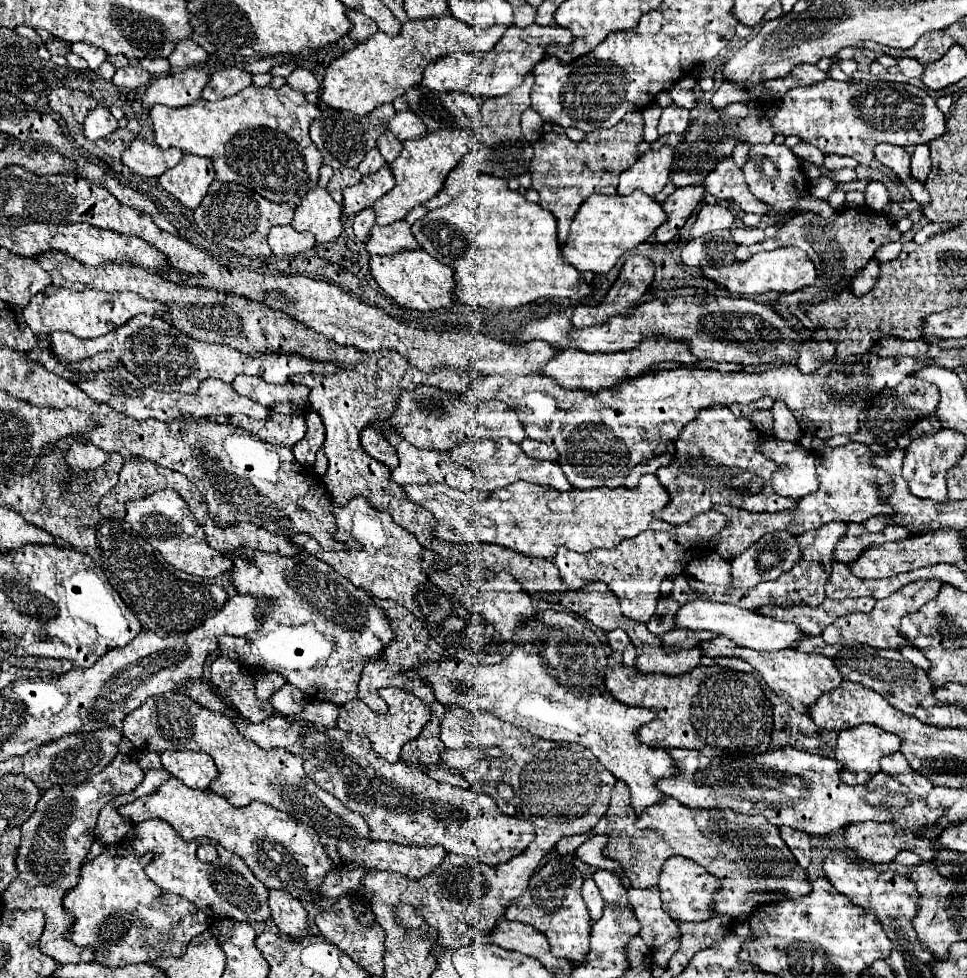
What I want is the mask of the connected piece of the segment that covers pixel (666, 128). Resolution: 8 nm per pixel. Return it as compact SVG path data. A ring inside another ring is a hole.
M669 105L663 109L661 113L661 121L659 121L659 135L665 135L665 133L683 133L687 129L687 123L689 123L689 109L683 109L676 105Z

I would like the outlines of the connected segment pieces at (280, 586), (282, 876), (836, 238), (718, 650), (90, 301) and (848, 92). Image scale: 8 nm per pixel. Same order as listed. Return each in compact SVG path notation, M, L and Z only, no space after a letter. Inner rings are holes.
M243 549L241 555L227 553L233 561L231 569L231 583L239 595L251 595L255 599L265 599L261 607L261 623L259 627L245 635L245 637L219 637L219 651L221 655L243 663L247 669L255 671L275 671L285 677L287 683L303 689L315 699L327 699L331 703L347 703L357 697L357 683L363 665L369 661L371 655L381 653L387 643L395 637L387 615L383 609L373 605L373 599L363 591L357 589L351 581L335 575L331 567L319 561L315 555L301 553L293 557L283 557L265 551L249 551Z
M169 777L155 793L139 797L127 805L115 807L117 813L133 823L147 819L167 821L183 841L193 841L199 837L209 837L223 845L225 849L239 853L253 875L267 889L285 889L295 899L315 901L315 891L331 871L333 861L327 857L319 835L307 825L297 823L291 815L273 809L261 801L251 801L247 807L233 807L223 795L215 791L189 789L181 779Z
M867 205L843 207L835 215L833 221L827 221L821 215L815 215L811 211L797 213L777 229L777 235L773 239L763 239L761 243L755 243L755 245L737 245L735 257L737 257L737 261L743 261L759 251L787 247L787 245L799 247L811 257L811 261L815 263L815 267L819 271L817 281L815 281L815 285L803 287L794 293L777 293L777 299L771 306L785 309L789 305L805 304L809 301L819 303L819 301L827 299L827 295L835 295L835 291L841 291L841 287L847 285L847 277L853 275L855 269L863 267L873 257L873 253L879 245L883 245L887 241L899 241L899 239L901 239L901 231L897 229L895 221L889 215L875 211ZM797 301L802 303L797 303Z
M721 635L713 637L711 641L701 641L697 645L697 649L703 655L709 655L709 657L739 657L739 659L751 663L761 673L765 683L773 689L773 693L779 699L783 699L785 703L789 703L799 713L807 713L807 707L811 707L811 703L815 703L815 699L821 693L839 687L839 683L843 681L843 677L839 675L835 663L831 659L823 657L823 655L799 653L799 651L793 651L793 649L755 651L755 649L743 649L743 647L729 647L729 641Z
M50 285L41 293L34 295L22 310L25 323L37 335L45 335L51 331L67 331L67 333L81 337L81 339L101 337L139 313L163 319L165 315L169 315L169 307L163 303L157 303L157 301L147 301L135 293L113 293L111 295L111 293L95 291L95 289L76 292ZM31 315L33 315L33 319L41 319L41 321L31 321Z
M825 79L807 87L795 87L779 101L777 113L771 117L775 133L797 135L821 149L853 157L859 165L869 165L873 149L879 143L919 145L943 135L945 115L935 105L935 99L915 85L895 81L833 81Z

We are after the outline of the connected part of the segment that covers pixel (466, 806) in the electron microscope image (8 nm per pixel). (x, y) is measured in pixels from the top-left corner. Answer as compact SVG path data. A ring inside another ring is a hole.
M201 679L183 685L179 691L187 693L211 711L227 711L227 715L235 717L239 731L243 731L243 735L259 747L283 747L289 753L301 755L307 777L311 777L311 781L321 789L335 795L347 809L359 813L369 825L371 841L417 847L441 845L451 853L467 855L475 861L483 861L485 865L499 865L525 851L535 837L535 827L531 827L531 823L499 811L493 797L475 789L437 783L419 767L409 767L403 761L387 763L371 749L365 737L343 729L319 727L315 723L303 731L303 723L295 723L291 717L279 715L257 725L247 723L213 693L207 681Z

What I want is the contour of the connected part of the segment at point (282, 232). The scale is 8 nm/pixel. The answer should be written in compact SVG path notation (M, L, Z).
M291 225L271 227L267 241L277 255L289 255L289 245L315 245L315 235L307 231L295 231Z

